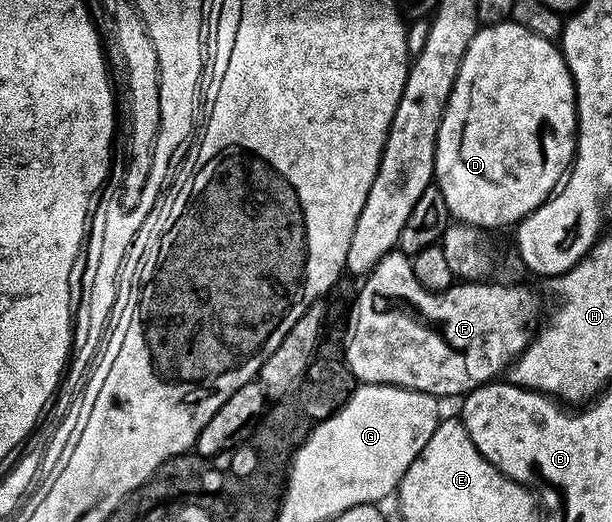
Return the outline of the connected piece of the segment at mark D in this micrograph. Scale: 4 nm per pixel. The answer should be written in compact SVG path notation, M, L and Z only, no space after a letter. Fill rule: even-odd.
M512 20L496 22L494 26L481 26L477 34L467 44L467 52L463 56L463 64L459 64L459 76L455 76L455 84L451 88L451 96L447 100L447 108L443 112L443 120L439 124L437 143L435 144L435 168L433 176L439 192L443 192L443 200L447 204L450 215L458 222L466 222L482 231L497 230L500 226L516 227L528 214L535 212L560 187L573 165L573 155L577 152L577 93L571 72L561 55L558 43L552 38L544 38Z

